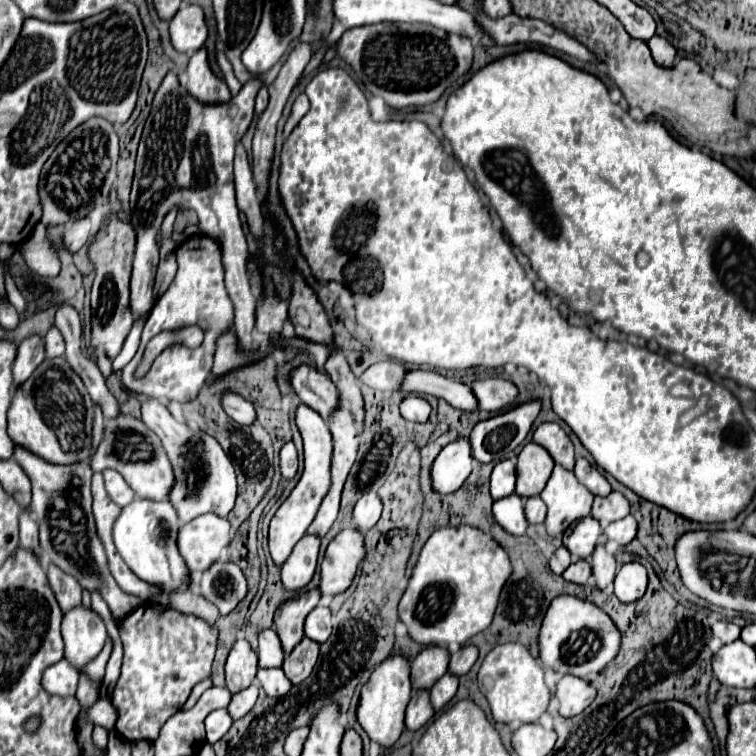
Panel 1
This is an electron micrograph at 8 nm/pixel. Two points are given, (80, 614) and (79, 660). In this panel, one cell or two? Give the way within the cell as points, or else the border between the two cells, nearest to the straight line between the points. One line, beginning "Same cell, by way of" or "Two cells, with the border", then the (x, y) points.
Same cell, by way of (81, 657)

